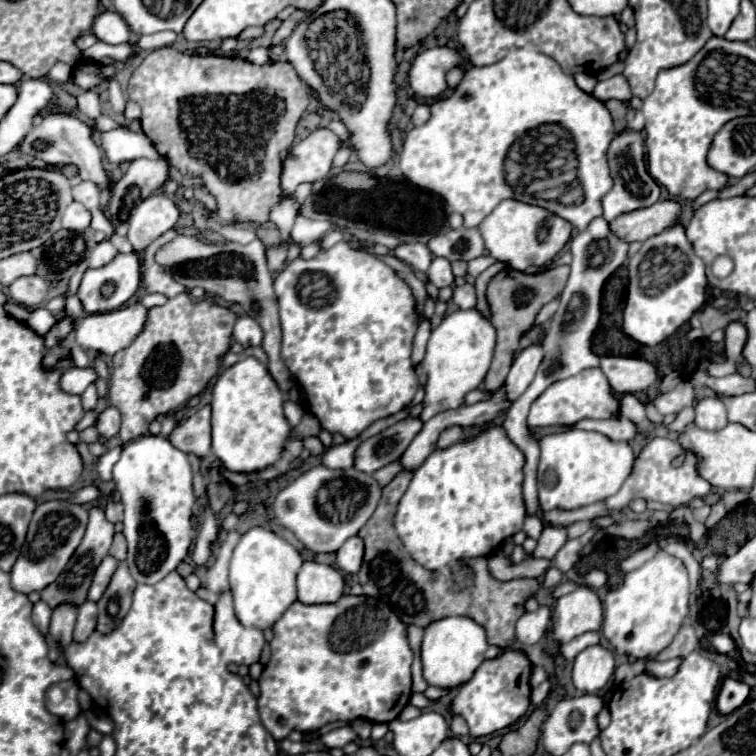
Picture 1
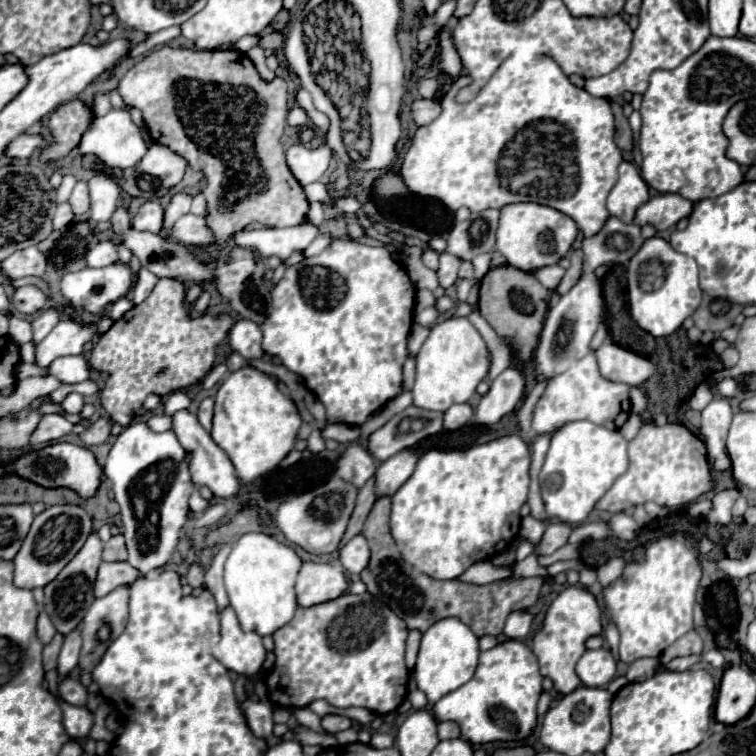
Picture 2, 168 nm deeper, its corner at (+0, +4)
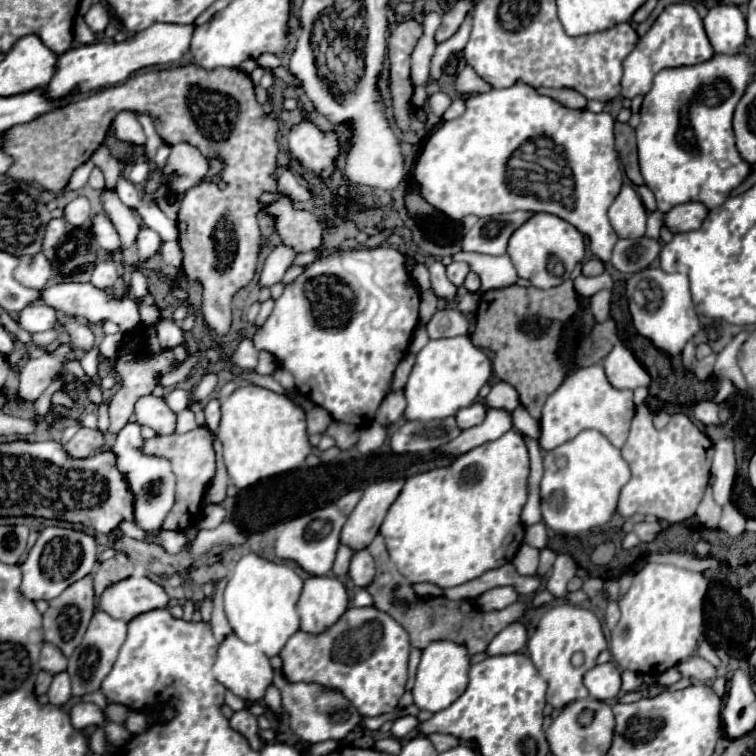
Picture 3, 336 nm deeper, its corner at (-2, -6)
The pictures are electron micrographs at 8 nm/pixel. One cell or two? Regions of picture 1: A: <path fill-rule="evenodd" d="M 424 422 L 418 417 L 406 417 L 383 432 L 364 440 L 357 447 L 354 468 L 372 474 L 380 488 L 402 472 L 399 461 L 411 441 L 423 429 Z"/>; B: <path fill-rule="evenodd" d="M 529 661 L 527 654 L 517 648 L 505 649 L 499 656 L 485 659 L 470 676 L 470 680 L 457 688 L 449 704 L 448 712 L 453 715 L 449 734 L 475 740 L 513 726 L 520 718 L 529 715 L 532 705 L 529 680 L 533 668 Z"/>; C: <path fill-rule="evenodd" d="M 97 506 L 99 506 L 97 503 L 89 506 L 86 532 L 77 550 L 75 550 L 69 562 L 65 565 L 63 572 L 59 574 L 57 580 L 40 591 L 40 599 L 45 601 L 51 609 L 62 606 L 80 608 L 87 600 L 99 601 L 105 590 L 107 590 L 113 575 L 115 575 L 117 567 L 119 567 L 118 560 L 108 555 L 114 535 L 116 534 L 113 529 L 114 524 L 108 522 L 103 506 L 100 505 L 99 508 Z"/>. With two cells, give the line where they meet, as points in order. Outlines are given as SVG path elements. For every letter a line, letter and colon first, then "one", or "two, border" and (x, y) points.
A: two, border (398, 461), (395, 460), (387, 463), (371, 473)
B: two, border (453, 717), (459, 715), (464, 720), (468, 727), (468, 737)
C: two, border (107, 554), (98, 564), (92, 575), (91, 583), (88, 587), (88, 599)

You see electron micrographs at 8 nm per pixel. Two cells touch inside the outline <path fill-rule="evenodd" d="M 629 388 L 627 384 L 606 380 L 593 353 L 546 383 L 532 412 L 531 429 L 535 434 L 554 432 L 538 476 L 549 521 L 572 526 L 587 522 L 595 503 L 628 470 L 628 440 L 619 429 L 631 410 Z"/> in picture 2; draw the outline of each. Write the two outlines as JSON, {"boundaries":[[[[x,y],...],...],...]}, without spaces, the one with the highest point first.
{"boundaries":[[[[591,353],[567,372],[549,379],[532,412],[531,429],[535,434],[543,434],[554,432],[569,422],[587,420],[609,430],[619,430],[631,410],[629,388],[627,384],[606,380],[600,373],[596,356]]],[[[587,420],[569,422],[554,431],[538,476],[549,521],[566,522],[572,526],[587,522],[595,503],[628,470],[628,440],[619,431]]]]}

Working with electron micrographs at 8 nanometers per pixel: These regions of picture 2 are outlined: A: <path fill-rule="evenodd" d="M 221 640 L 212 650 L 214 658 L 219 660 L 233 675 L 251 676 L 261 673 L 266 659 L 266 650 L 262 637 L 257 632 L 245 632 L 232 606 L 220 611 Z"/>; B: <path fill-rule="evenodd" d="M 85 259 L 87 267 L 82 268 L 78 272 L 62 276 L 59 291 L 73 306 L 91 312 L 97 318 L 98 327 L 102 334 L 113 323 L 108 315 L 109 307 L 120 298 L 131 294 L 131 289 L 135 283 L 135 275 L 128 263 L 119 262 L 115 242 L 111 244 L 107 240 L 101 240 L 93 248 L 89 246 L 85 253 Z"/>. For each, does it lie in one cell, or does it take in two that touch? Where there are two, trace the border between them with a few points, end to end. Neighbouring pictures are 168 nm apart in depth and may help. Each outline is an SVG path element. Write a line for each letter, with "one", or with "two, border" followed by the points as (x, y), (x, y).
A: one
B: two, border (118, 261), (103, 267), (87, 267)

